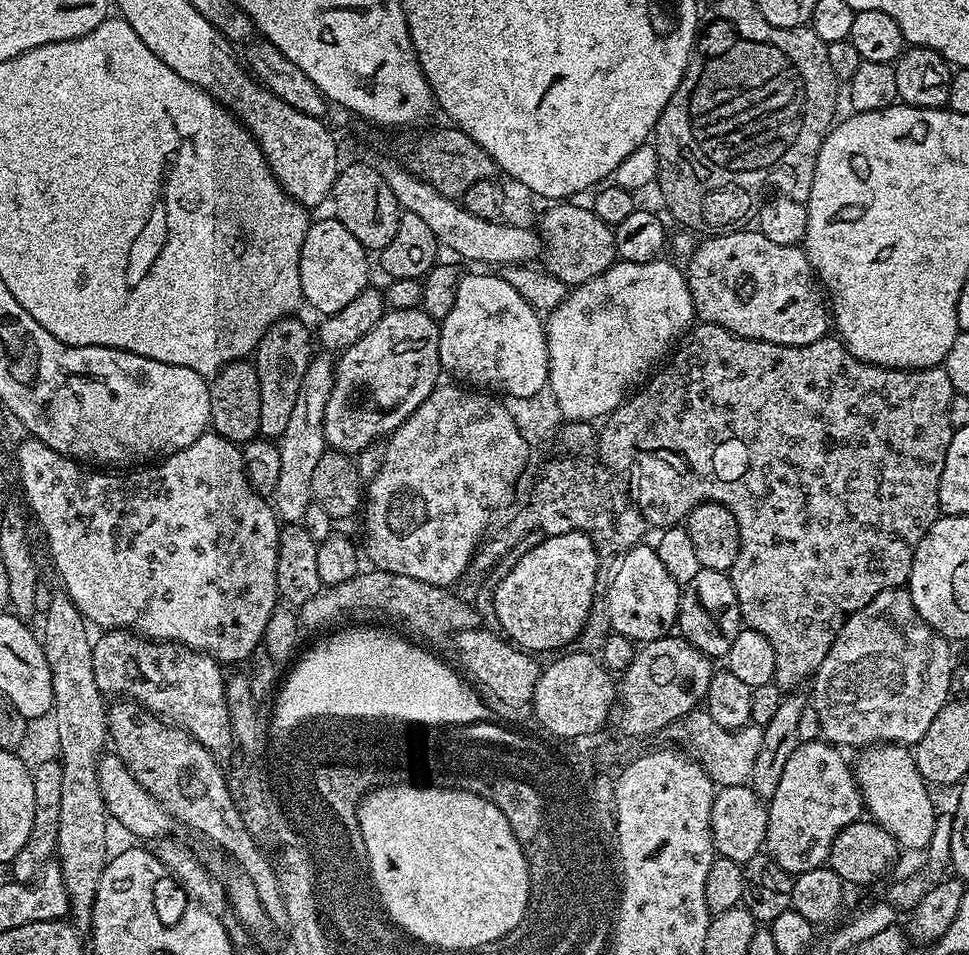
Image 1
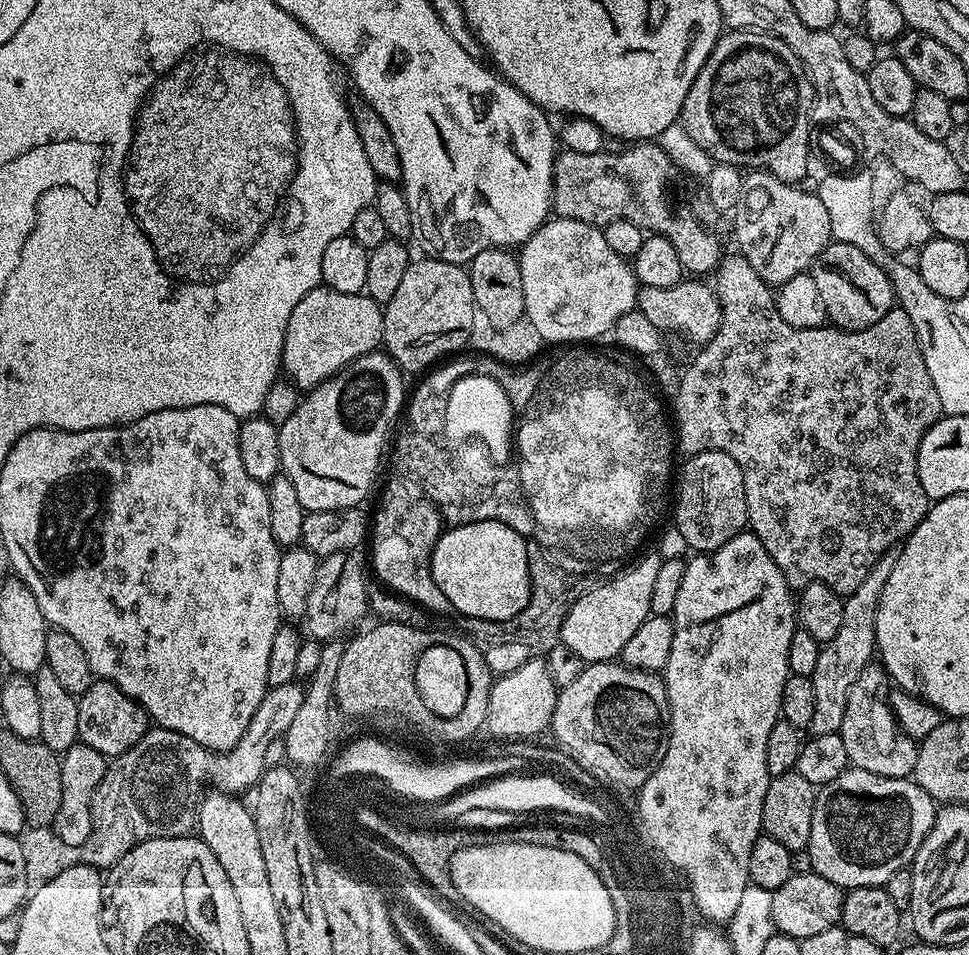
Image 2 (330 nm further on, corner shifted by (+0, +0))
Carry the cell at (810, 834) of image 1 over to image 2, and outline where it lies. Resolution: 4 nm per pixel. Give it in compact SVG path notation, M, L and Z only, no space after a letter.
M849 767L834 782L819 785L814 798L814 818L810 821L810 854L812 871L826 882L834 882L839 888L879 888L887 885L894 874L905 871L918 854L918 846L930 834L936 821L937 801L922 790L911 778L886 778L882 774L870 774L870 770Z

